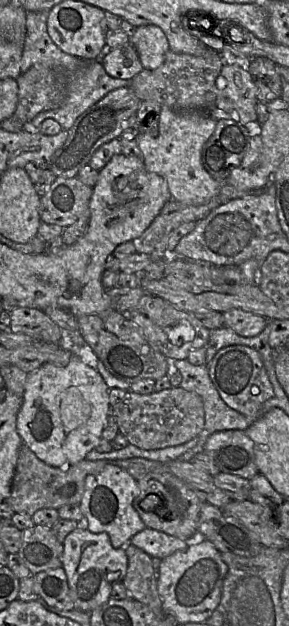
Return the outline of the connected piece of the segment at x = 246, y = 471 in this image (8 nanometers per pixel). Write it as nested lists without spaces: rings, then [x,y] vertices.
[[[224,430],[210,435],[205,443],[204,452],[209,455],[220,472],[252,479],[259,471],[255,464],[254,443],[242,430]]]

